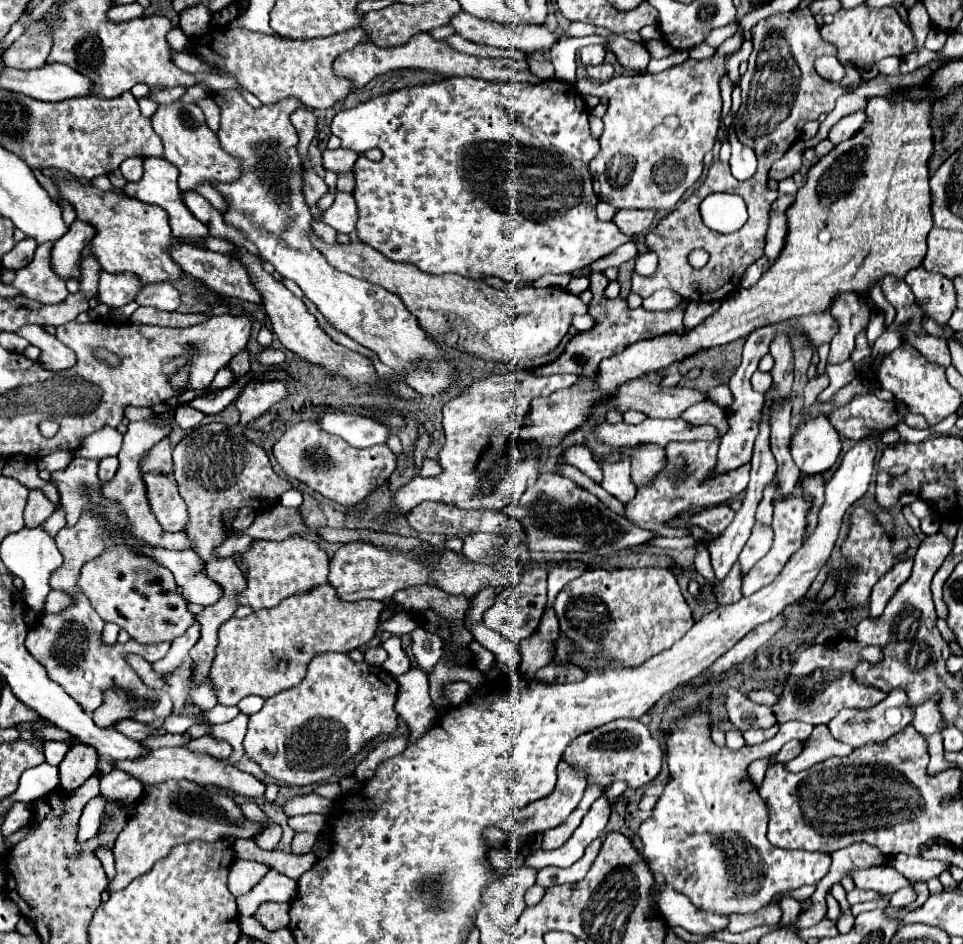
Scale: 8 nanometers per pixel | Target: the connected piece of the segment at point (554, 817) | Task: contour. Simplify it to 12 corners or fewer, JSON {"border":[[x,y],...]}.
{"border":[[563,761],[557,785],[497,827],[525,841],[561,825],[587,787],[587,771]]}

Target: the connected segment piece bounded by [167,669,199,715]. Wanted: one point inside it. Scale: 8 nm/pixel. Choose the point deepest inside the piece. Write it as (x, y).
(179, 682)

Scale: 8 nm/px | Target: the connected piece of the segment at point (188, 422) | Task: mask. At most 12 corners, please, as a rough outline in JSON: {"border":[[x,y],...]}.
{"border":[[191,405],[177,409],[175,421],[183,429],[197,427],[205,413]]}

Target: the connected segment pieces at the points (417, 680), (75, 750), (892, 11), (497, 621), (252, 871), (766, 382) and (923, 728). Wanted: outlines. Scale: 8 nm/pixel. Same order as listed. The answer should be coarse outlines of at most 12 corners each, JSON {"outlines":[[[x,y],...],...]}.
{"outlines":[[[413,667],[397,677],[395,711],[411,741],[435,723],[427,673]],[[73,745],[59,763],[61,789],[81,787],[95,771],[93,745]],[[895,6],[839,9],[821,37],[853,67],[915,48]],[[547,573],[500,592],[483,613],[489,629],[521,643],[539,625]],[[237,859],[229,891],[249,893],[271,867]],[[753,375],[751,383],[755,391],[765,393],[771,387],[771,375]],[[940,694],[915,709],[913,727],[921,735],[939,731]]]}

